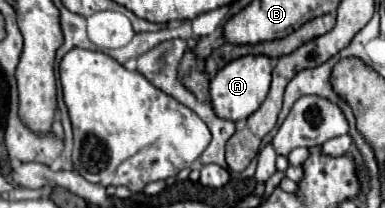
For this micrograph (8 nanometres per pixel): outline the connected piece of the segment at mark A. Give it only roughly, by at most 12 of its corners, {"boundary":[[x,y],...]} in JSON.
{"boundary":[[265,55],[235,59],[211,79],[215,115],[239,123],[269,93]]}

